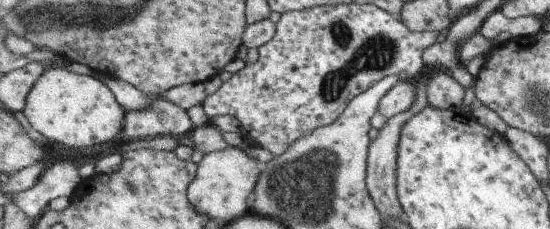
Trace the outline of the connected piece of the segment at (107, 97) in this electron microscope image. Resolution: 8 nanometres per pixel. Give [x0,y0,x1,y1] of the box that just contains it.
[23,66,127,148]

